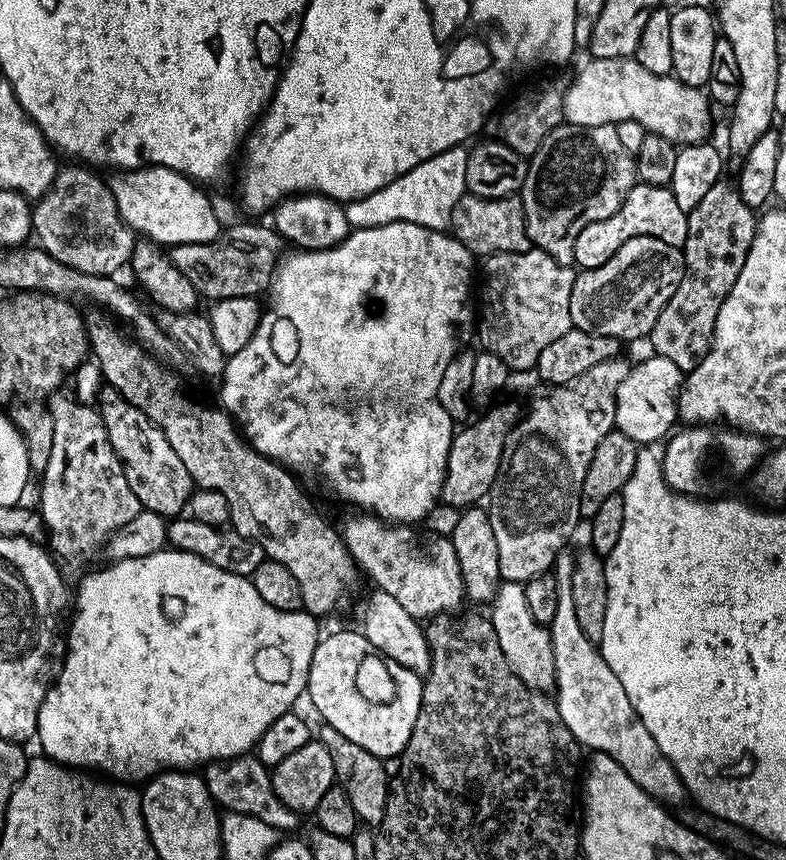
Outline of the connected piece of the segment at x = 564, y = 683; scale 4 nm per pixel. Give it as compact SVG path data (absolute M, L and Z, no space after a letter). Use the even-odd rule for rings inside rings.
M562 554L550 569L558 586L558 610L548 628L554 646L556 709L562 714L562 722L566 722L566 730L574 734L581 749L614 758L614 762L618 762L618 766L622 766L622 770L626 770L626 774L630 774L630 778L634 778L646 794L661 803L670 806L680 804L684 796L686 800L686 789L678 770L674 770L670 758L658 750L654 734L650 734L650 730L646 730L646 722L638 718L638 710L634 710L622 682L618 682L614 670L606 666L606 658L602 658L597 641L586 638L586 634L582 634L582 626L578 626L572 597L575 561L575 555Z

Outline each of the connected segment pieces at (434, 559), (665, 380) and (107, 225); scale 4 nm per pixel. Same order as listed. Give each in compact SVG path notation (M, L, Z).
M356 514L360 516L352 516L345 522L344 528L342 524L342 535L344 538L344 544L350 550L353 558L356 560L357 565L363 572L365 577L368 576L373 580L375 587L379 591L390 594L390 598L396 599L406 609L406 614L417 618L431 618L434 616L442 616L445 614L452 614L457 611L456 608L460 603L465 603L466 597L464 594L464 583L462 582L462 570L458 570L458 554L454 554L454 546L451 539L447 535L439 536L436 532L423 532L423 527L413 526L410 524L393 524L387 520L381 520L380 517L371 514Z
M648 354L641 364L633 363L626 378L622 378L616 387L615 431L626 434L626 438L633 440L637 446L652 446L655 440L663 441L677 427L678 401L684 378L685 373L674 366L670 358Z
M61 167L51 177L48 193L35 201L32 209L32 230L35 239L40 239L37 240L39 247L58 262L74 270L82 270L82 274L112 276L123 264L125 267L131 261L138 236L118 214L118 206L114 202L114 194L108 189L107 179L103 175L95 176L91 167L76 167L80 168Z

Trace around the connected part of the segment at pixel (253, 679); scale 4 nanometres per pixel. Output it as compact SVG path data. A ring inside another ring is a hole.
M165 550L158 554L146 554L146 558L126 558L125 560L113 560L105 563L105 568L100 568L97 572L92 572L89 576L84 576L80 580L80 585L74 588L74 607L70 612L70 623L66 628L66 655L64 664L60 668L60 673L47 694L42 698L42 706L38 710L38 722L36 723L35 739L40 740L39 751L47 756L49 760L65 765L73 770L92 770L88 768L97 768L100 772L105 772L105 777L111 778L116 782L136 782L132 780L140 780L147 782L152 777L158 775L162 770L196 770L201 766L207 765L209 762L223 762L226 760L235 760L238 756L251 753L255 749L256 744L262 738L262 734L266 734L266 730L270 730L271 724L277 718L282 718L282 714L293 711L297 707L296 699L305 695L308 687L308 675L310 674L310 666L314 658L314 650L318 646L318 642L322 639L322 631L318 625L317 617L311 616L309 612L303 610L299 612L287 612L286 610L274 610L274 606L270 606L270 602L266 602L258 594L258 590L254 590L251 579L238 574L230 574L226 569L214 566L210 562L206 562L202 558L198 558L189 552L177 552L175 550Z

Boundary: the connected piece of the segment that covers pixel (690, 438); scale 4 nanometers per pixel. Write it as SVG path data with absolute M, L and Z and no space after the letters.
M684 426L663 445L664 477L668 485L683 496L716 498L727 493L724 491L735 480L755 473L766 455L764 444L761 437L731 426Z

